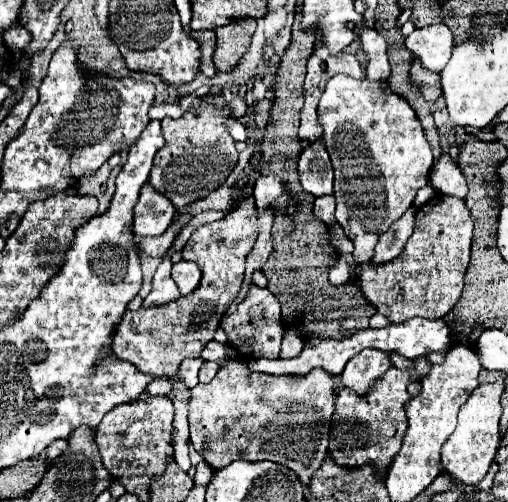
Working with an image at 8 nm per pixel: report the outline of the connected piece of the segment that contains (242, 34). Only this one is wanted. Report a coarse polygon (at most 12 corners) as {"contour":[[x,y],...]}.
{"contour":[[252,20],[216,30],[214,64],[230,72],[250,48]]}

